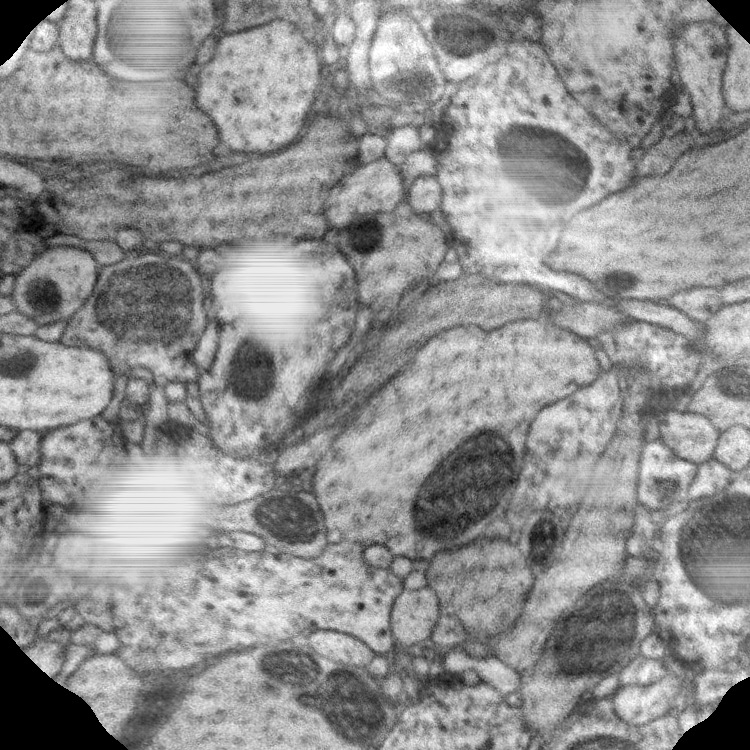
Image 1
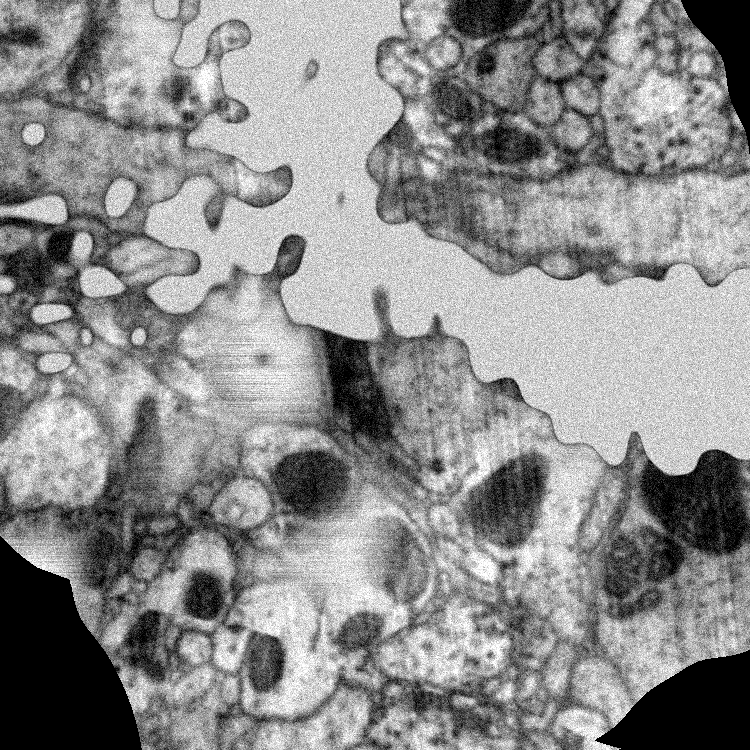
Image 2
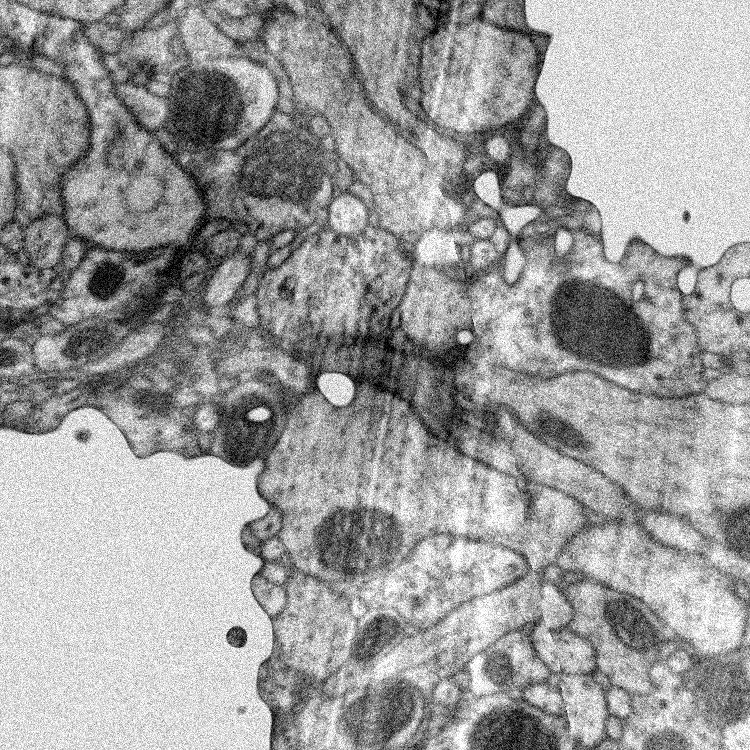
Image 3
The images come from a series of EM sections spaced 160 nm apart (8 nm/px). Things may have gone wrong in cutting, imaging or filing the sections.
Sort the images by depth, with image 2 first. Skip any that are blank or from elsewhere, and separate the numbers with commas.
2, 1, 3

